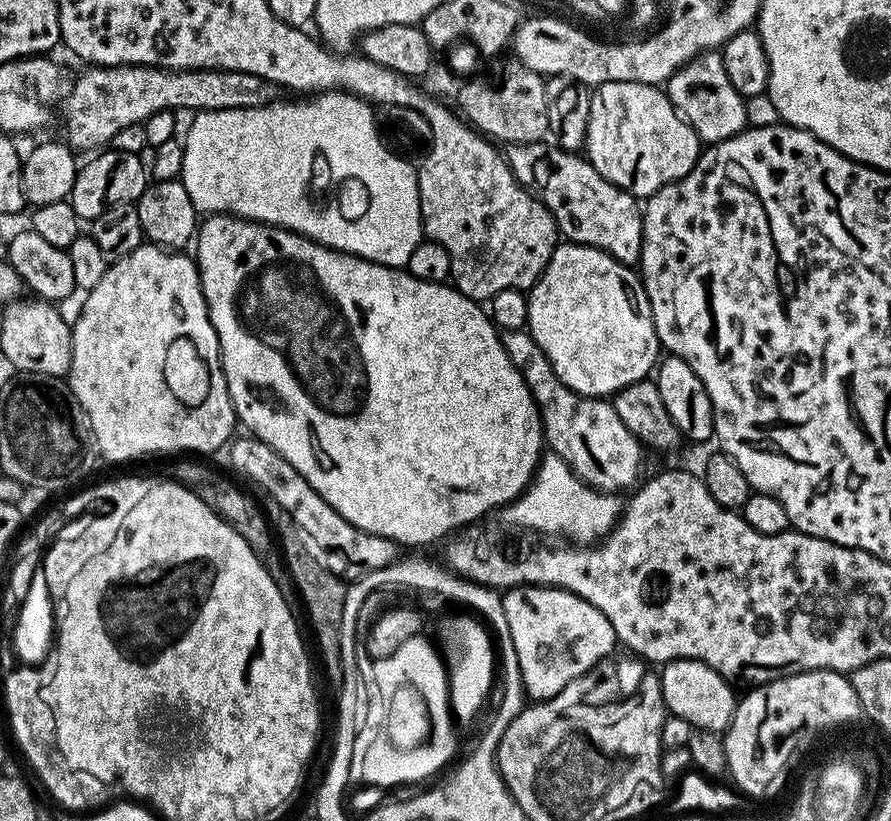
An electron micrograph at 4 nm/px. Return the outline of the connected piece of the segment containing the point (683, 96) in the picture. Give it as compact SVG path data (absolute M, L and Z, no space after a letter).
M715 51L705 52L686 62L671 76L666 85L666 95L677 112L687 120L689 126L700 135L705 145L711 146L731 136L743 132L746 118L745 97L730 86L730 77L726 74L723 55Z

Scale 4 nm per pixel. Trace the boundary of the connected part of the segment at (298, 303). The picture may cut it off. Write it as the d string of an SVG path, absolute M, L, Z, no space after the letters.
M227 214L205 215L199 221L198 231L194 236L195 246L194 259L196 269L200 271L200 285L206 298L210 322L218 334L220 365L224 367L224 377L228 383L228 393L236 411L237 421L243 427L245 424L252 431L249 433L255 439L270 445L279 456L286 458L286 462L290 462L290 466L294 466L294 470L298 470L298 474L302 474L302 478L306 478L306 482L310 482L310 486L314 486L317 494L330 506L334 506L334 510L338 510L338 514L342 514L342 518L346 518L346 522L350 522L370 534L378 534L382 538L390 538L400 546L404 546L404 544L428 544L431 540L441 539L440 541L443 541L449 534L455 533L457 530L476 522L479 516L486 515L491 508L497 508L497 510L503 509L511 504L528 487L528 483L532 481L532 476L536 472L536 466L542 459L540 447L543 449L546 444L544 428L540 425L540 412L536 409L536 403L526 386L526 382L522 378L522 374L518 374L514 362L510 362L510 358L500 341L500 332L496 325L492 323L489 313L485 309L483 312L480 309L483 307L477 301L472 300L469 296L462 295L461 292L456 291L455 287L449 286L447 283L422 282L418 278L411 276L404 268L391 268L385 264L370 262L361 256L351 256L348 252L338 252L334 248L327 248L325 244L315 244L313 240L307 240L300 233L291 232L289 228L278 228L274 224L260 224L257 220L244 220L241 216L230 216Z

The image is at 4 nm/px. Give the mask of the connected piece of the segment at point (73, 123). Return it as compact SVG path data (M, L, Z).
M141 64L105 68L88 66L85 72L72 84L72 89L63 97L64 124L68 127L67 143L73 149L92 148L100 150L111 145L114 134L131 124L143 124L150 114L165 110L181 110L192 108L196 112L217 112L223 108L257 108L273 103L278 96L277 85L266 78L258 78L258 74L242 74L242 70L222 72L219 68L197 68L190 72L173 72L166 68L147 68Z

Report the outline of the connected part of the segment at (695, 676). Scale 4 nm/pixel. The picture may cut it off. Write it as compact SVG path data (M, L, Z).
M669 660L659 669L658 675L664 706L671 715L686 718L686 722L690 722L693 728L705 728L721 734L726 731L728 723L732 721L738 696L737 693L732 693L733 685L723 676L719 676L714 669L706 666L701 660Z

